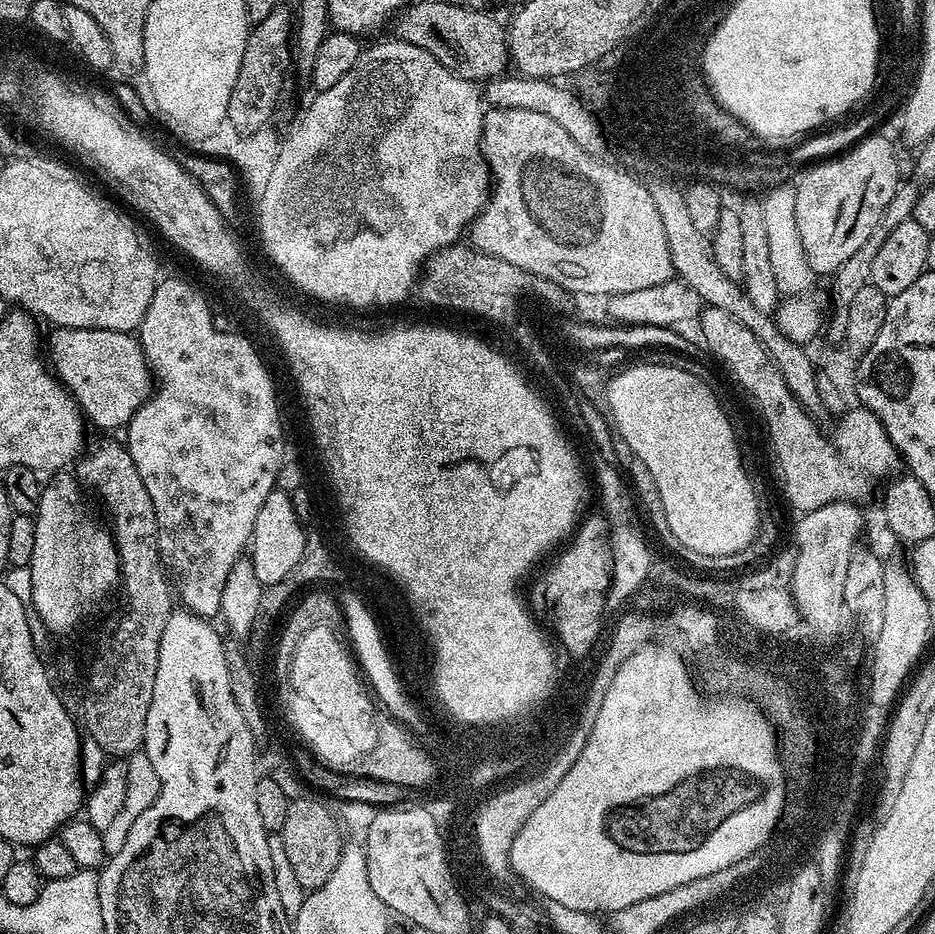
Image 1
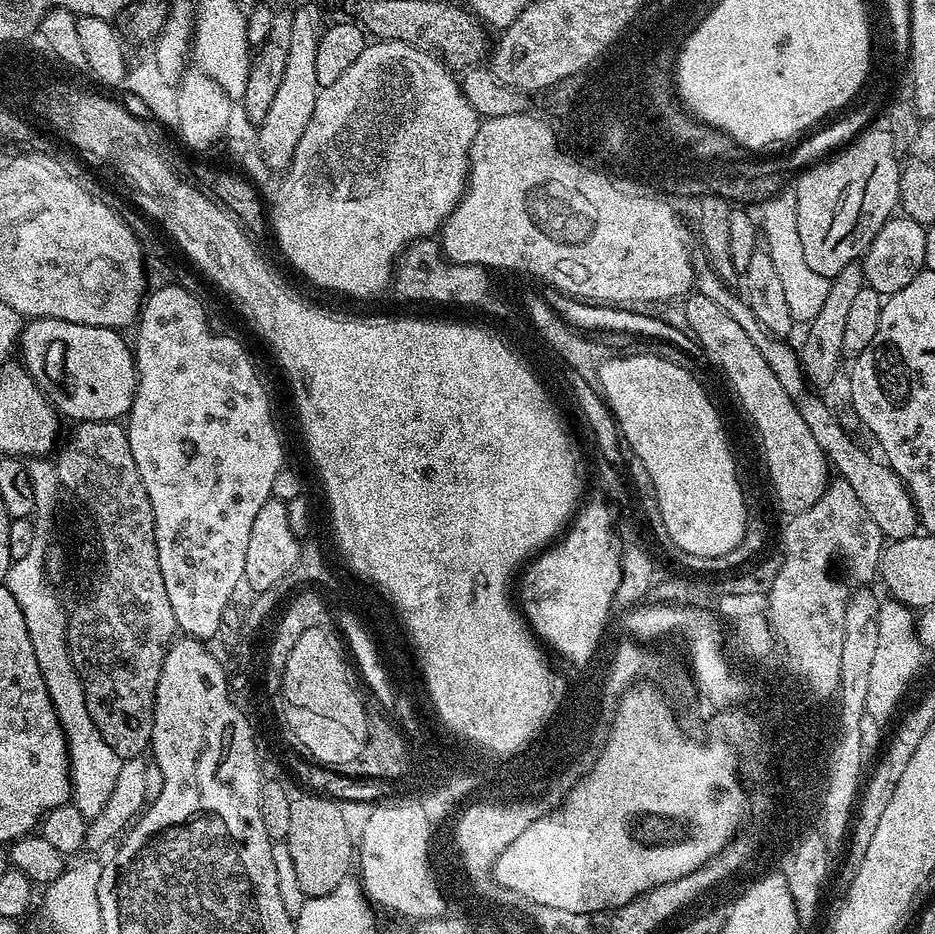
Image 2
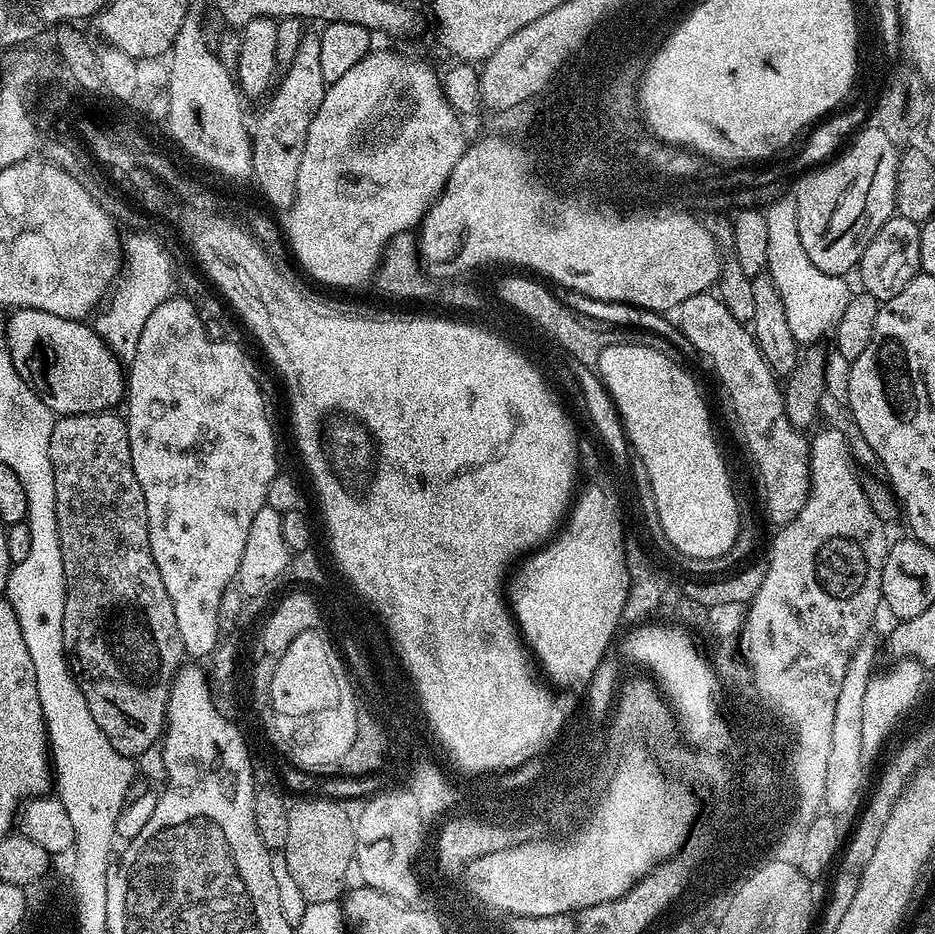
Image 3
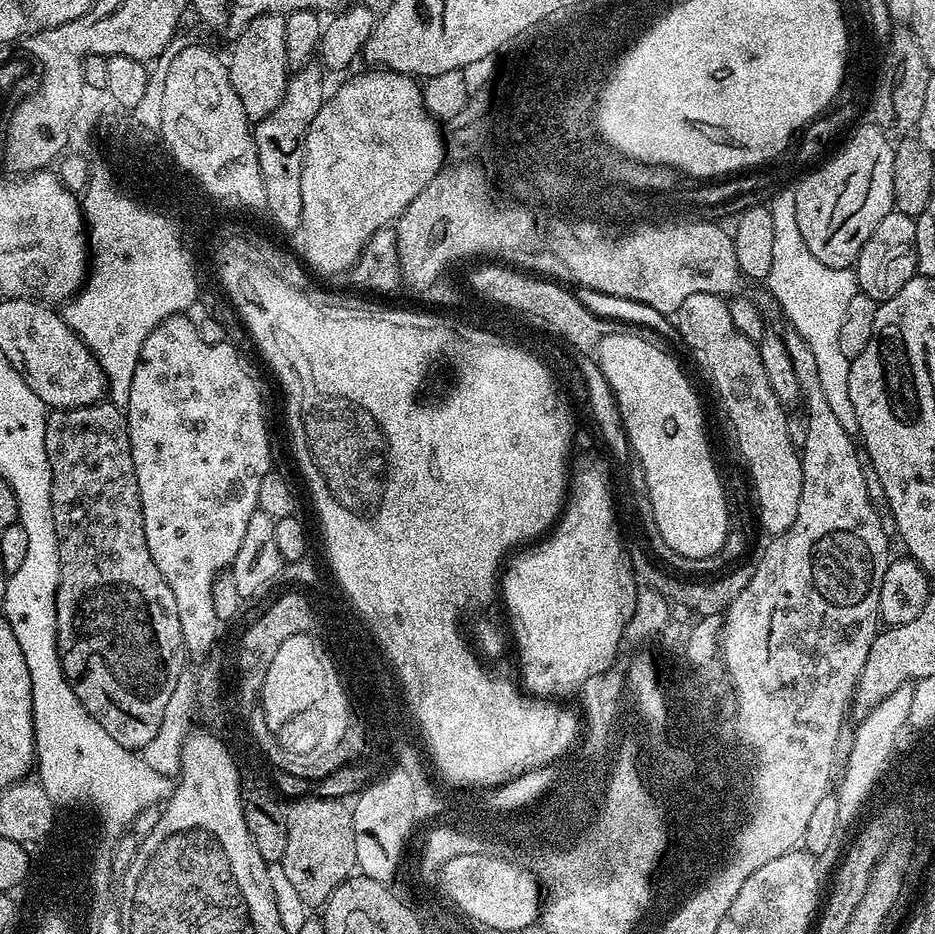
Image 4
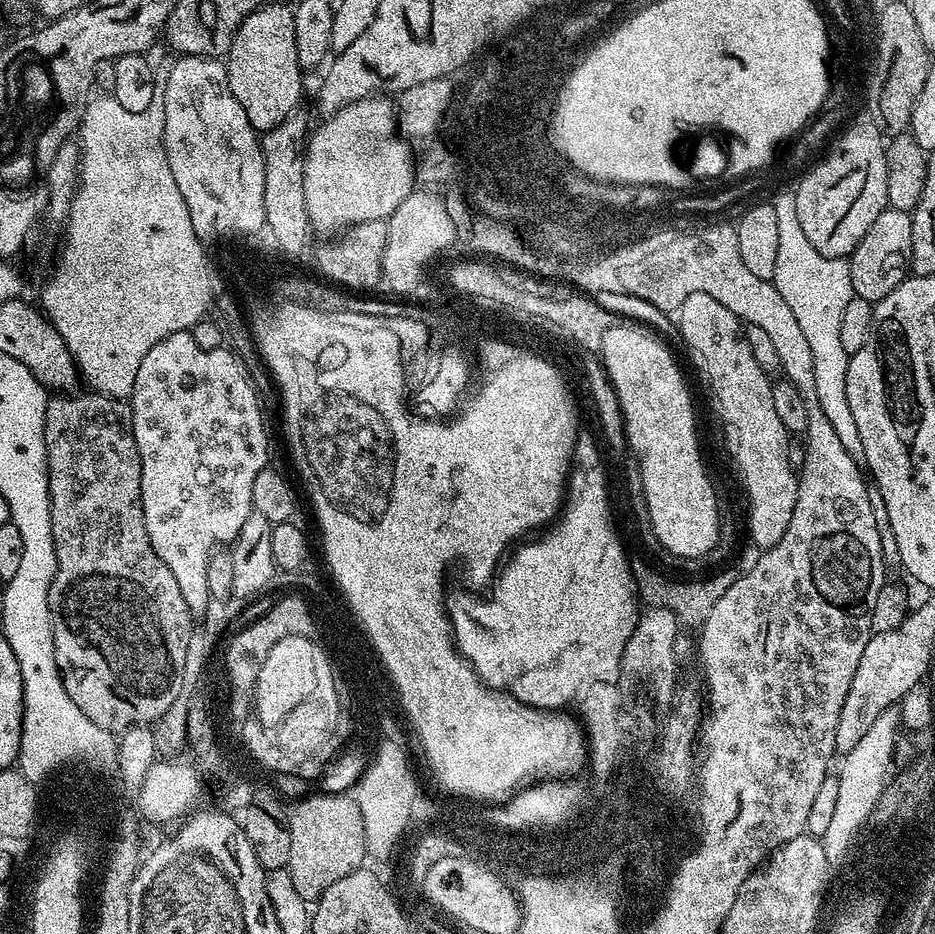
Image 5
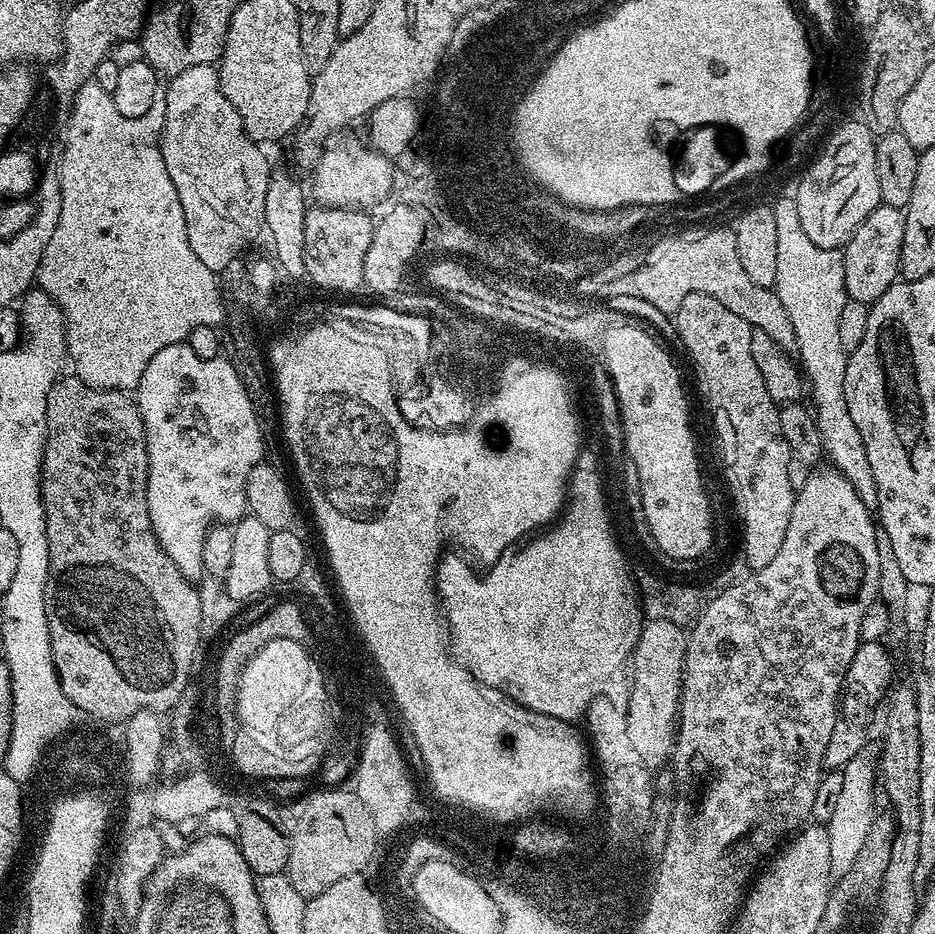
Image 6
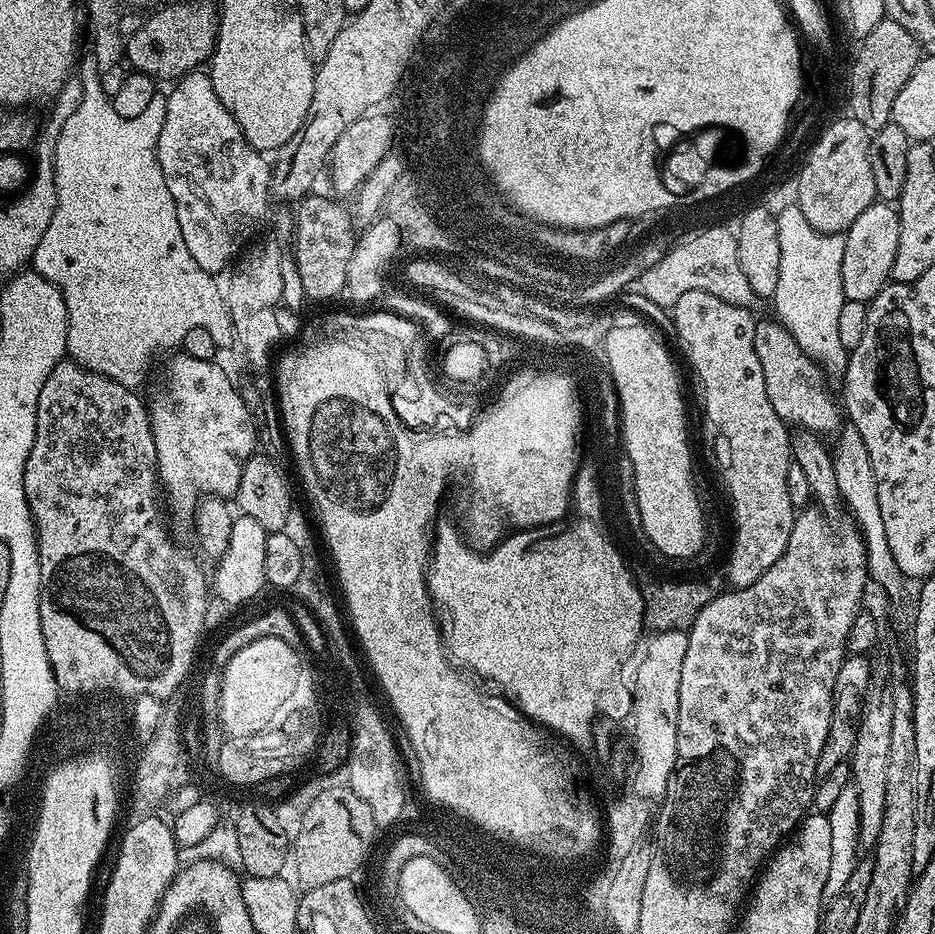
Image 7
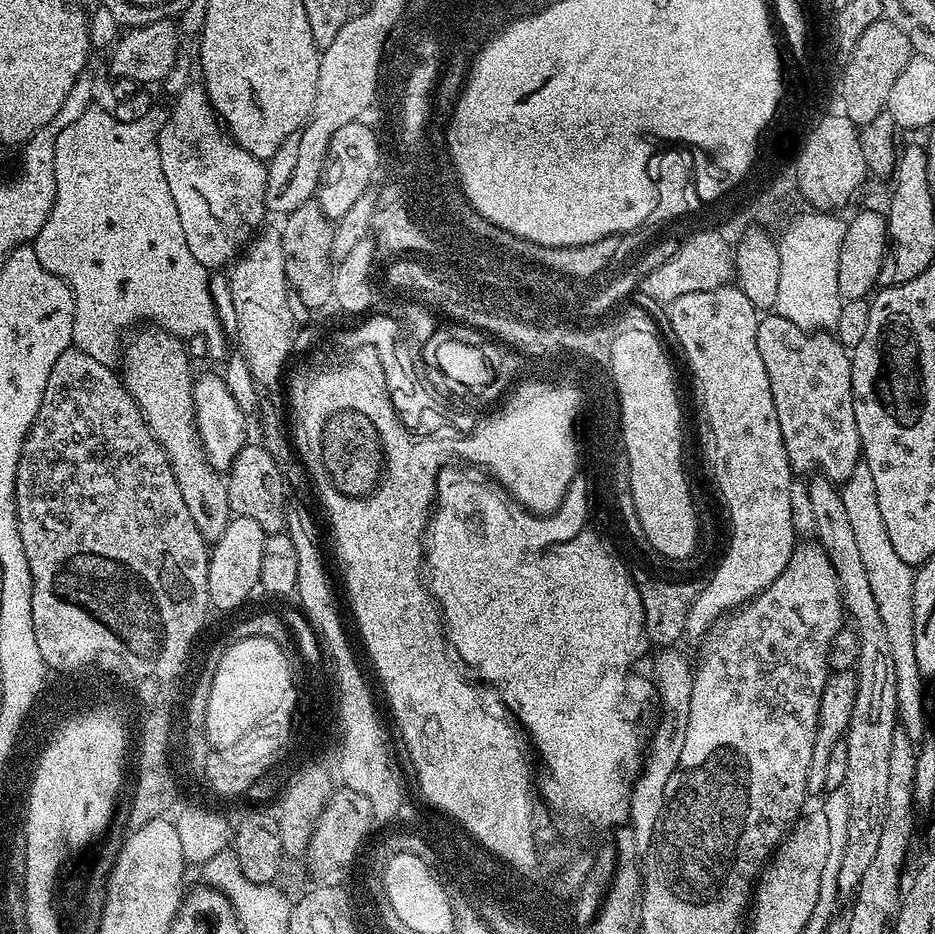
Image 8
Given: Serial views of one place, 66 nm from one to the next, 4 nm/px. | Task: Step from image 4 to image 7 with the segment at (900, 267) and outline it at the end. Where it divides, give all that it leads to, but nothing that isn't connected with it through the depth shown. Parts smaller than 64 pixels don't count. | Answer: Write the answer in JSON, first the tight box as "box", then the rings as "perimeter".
{"box":[842,202,898,304],"perimeter":[[[874,202],[843,233],[842,290],[845,300],[868,304],[892,280],[894,254],[898,254],[898,214],[888,202]]]}

